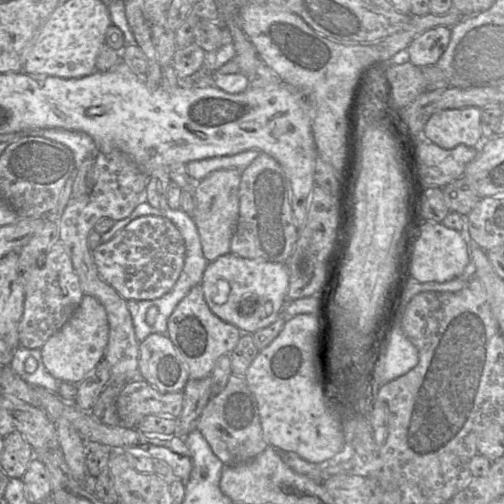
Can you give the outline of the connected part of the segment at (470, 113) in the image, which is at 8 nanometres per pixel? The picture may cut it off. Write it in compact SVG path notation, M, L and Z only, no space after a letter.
M471 106L438 111L427 121L423 129L423 137L444 149L453 149L458 145L479 147L483 142L481 133L481 109Z

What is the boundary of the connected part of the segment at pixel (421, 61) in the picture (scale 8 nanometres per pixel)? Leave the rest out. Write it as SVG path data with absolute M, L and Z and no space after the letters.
M438 26L418 36L408 47L410 63L419 68L435 66L451 40L451 28Z

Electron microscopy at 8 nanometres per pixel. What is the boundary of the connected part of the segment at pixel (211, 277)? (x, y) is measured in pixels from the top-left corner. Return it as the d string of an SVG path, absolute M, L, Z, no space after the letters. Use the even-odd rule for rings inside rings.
M228 253L208 263L201 285L204 299L216 316L239 330L253 334L275 322L283 310L289 286L289 272L287 264L246 259ZM215 293L227 296L225 303L220 305L215 303L213 300ZM268 301L273 304L270 314L266 314L264 309Z

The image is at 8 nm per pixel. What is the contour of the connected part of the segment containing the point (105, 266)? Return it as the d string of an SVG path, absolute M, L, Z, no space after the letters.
M147 215L136 218L110 241L93 250L100 276L125 300L153 300L169 292L178 280L185 259L185 243L177 227L167 218Z

